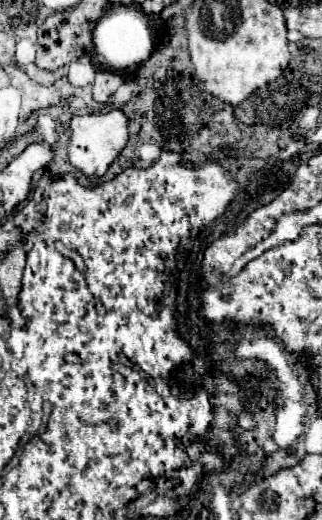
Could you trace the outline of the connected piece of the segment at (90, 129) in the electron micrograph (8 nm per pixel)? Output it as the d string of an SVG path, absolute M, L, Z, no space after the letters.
M112 109L110 113L74 115L70 121L70 129L72 137L68 143L68 159L88 177L102 177L128 143L128 117L120 109Z

